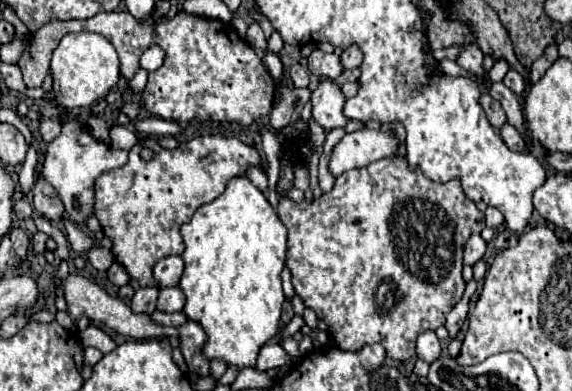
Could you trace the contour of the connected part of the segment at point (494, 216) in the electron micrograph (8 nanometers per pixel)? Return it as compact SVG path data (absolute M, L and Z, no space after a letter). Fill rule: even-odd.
M487 208L485 220L487 220L487 228L497 228L503 224L503 214L497 208Z

